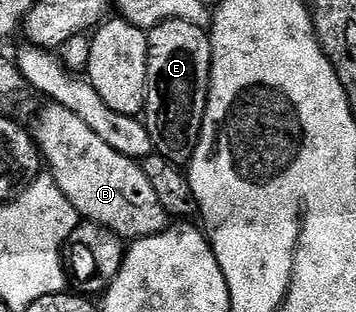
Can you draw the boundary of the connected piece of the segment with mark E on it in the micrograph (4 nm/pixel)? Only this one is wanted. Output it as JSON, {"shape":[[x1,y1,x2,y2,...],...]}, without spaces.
{"shape":[[170,20,152,27,148,35,148,89,144,95,142,121,148,130,155,153,183,167,192,158,202,132,202,120,208,103,208,85,212,79,212,39,202,26,186,24,186,20]]}

